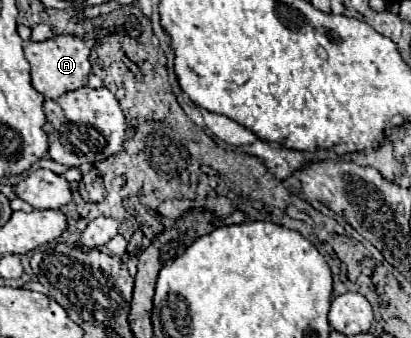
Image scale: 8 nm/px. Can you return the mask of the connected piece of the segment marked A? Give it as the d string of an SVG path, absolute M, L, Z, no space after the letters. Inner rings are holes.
M95 33L79 39L79 37L53 37L41 43L27 41L25 43L25 57L31 63L31 85L37 93L41 93L47 99L55 99L67 91L81 89L87 85L87 77L91 73L89 63L89 51L95 43ZM89 39L89 41L87 41Z

